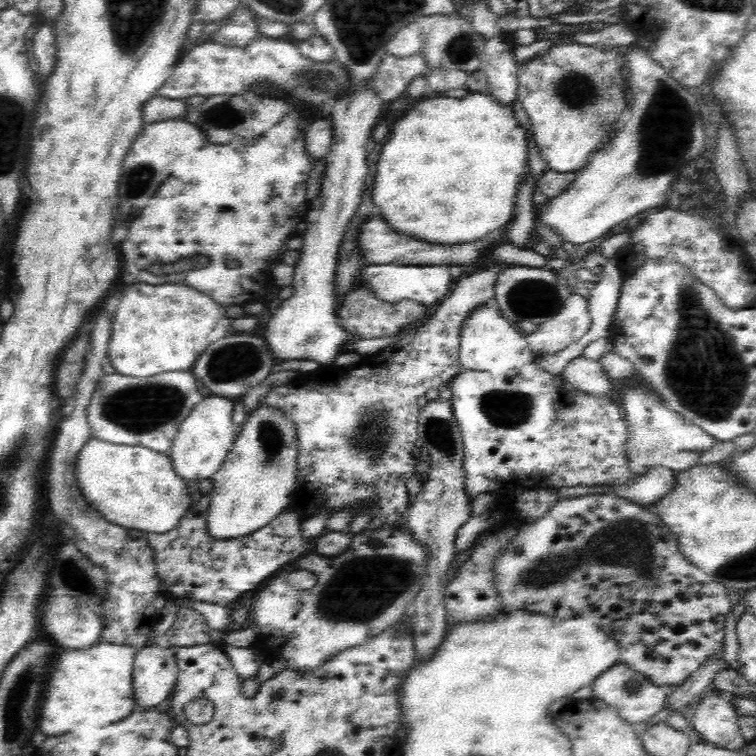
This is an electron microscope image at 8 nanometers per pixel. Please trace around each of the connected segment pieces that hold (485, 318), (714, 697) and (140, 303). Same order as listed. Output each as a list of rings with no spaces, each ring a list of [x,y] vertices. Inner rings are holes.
[[[488,300],[474,312],[470,312],[468,320],[460,332],[460,362],[466,370],[488,372],[492,376],[504,376],[516,368],[532,364],[536,354],[524,338],[526,334],[516,326],[516,322],[508,320],[498,308],[494,300]]]
[[[704,690],[702,694],[702,700],[694,706],[694,708],[686,708],[686,720],[694,724],[694,730],[698,734],[702,734],[704,738],[704,744],[714,744],[714,746],[720,746],[720,748],[726,748],[728,752],[732,750],[740,750],[740,748],[746,748],[748,742],[744,740],[744,736],[740,734],[740,728],[738,728],[738,710],[736,710],[736,704],[734,704],[734,698],[730,698],[730,694],[706,694],[708,690]]]
[[[132,284],[120,290],[120,306],[112,324],[108,356],[116,374],[154,376],[160,372],[188,372],[202,352],[226,338],[232,318],[206,294],[184,284]]]

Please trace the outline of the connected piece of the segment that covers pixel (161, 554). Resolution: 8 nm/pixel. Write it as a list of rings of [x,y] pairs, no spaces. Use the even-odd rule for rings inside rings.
[[[202,496],[182,518],[182,522],[164,534],[146,532],[150,548],[154,550],[154,560],[160,578],[162,594],[172,594],[182,600],[192,602],[214,602],[226,604],[236,600],[244,592],[252,592],[262,582],[274,578],[280,570],[286,570],[292,560],[296,562],[308,550],[310,538],[302,536],[302,520],[296,516],[278,516],[264,528],[238,538],[218,540],[206,530],[206,514],[210,508],[210,496]]]

